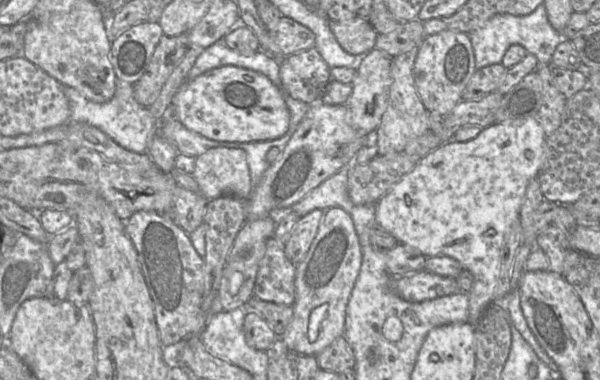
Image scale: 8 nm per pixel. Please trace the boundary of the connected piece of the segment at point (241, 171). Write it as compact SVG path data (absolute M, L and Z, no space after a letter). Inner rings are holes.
M210 148L195 158L192 176L207 200L225 195L248 199L252 192L247 156L242 149Z

